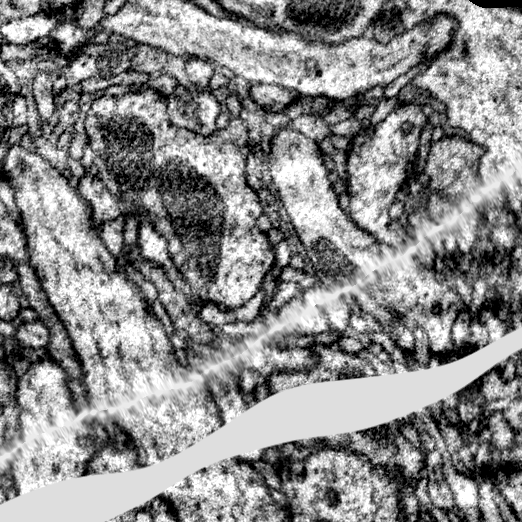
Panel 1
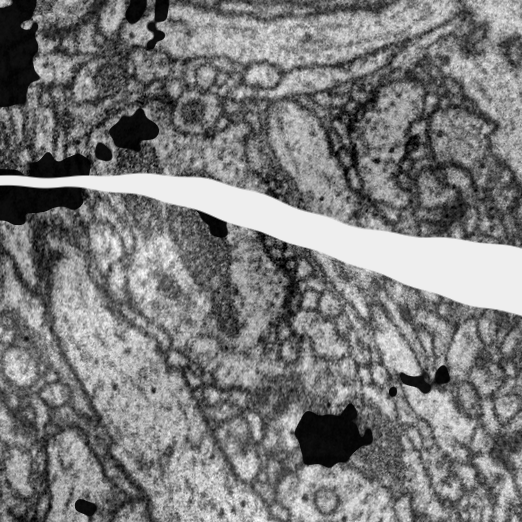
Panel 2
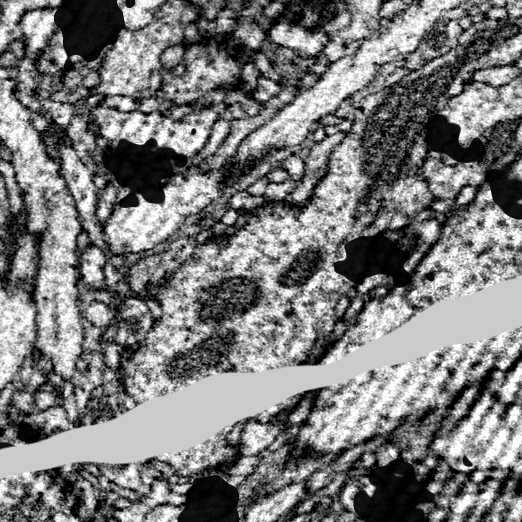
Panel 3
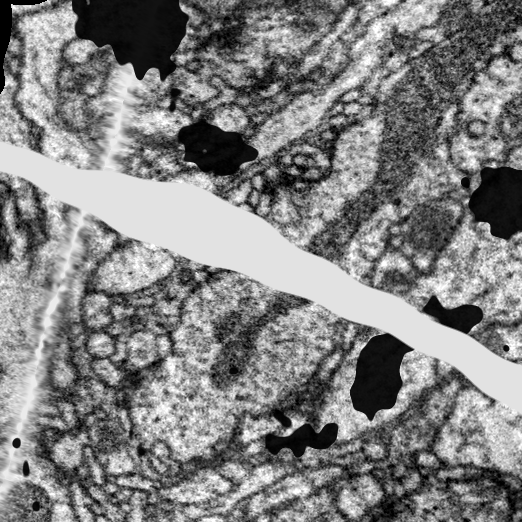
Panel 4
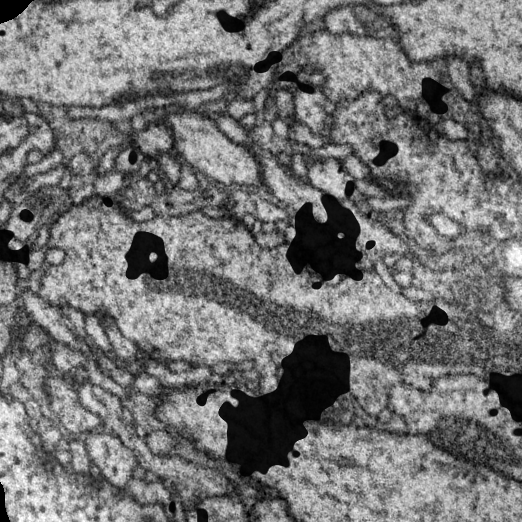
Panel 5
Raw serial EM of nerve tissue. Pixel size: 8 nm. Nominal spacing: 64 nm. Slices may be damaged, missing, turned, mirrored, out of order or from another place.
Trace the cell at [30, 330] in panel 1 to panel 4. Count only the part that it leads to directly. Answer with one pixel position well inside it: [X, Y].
[376, 450]

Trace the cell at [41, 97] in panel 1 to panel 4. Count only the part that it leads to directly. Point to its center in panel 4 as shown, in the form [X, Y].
[208, 485]

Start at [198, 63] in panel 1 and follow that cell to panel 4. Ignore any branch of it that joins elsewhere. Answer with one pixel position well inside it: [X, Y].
[102, 345]

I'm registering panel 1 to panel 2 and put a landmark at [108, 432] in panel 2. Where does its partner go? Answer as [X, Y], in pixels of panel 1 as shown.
[84, 379]

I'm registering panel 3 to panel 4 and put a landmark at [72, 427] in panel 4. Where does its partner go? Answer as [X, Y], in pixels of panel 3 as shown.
[70, 407]

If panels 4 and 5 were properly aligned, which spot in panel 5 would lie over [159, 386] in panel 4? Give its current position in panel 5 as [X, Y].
[108, 224]

